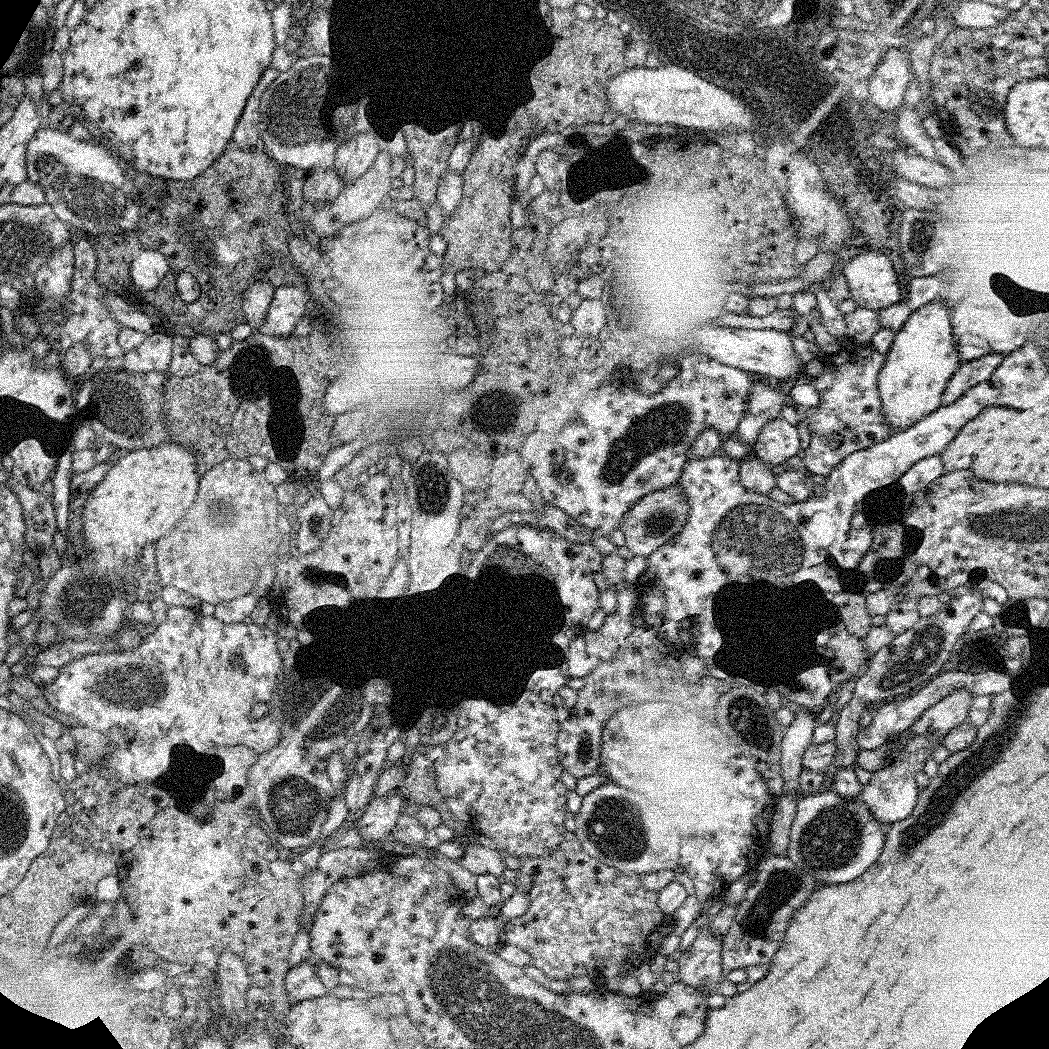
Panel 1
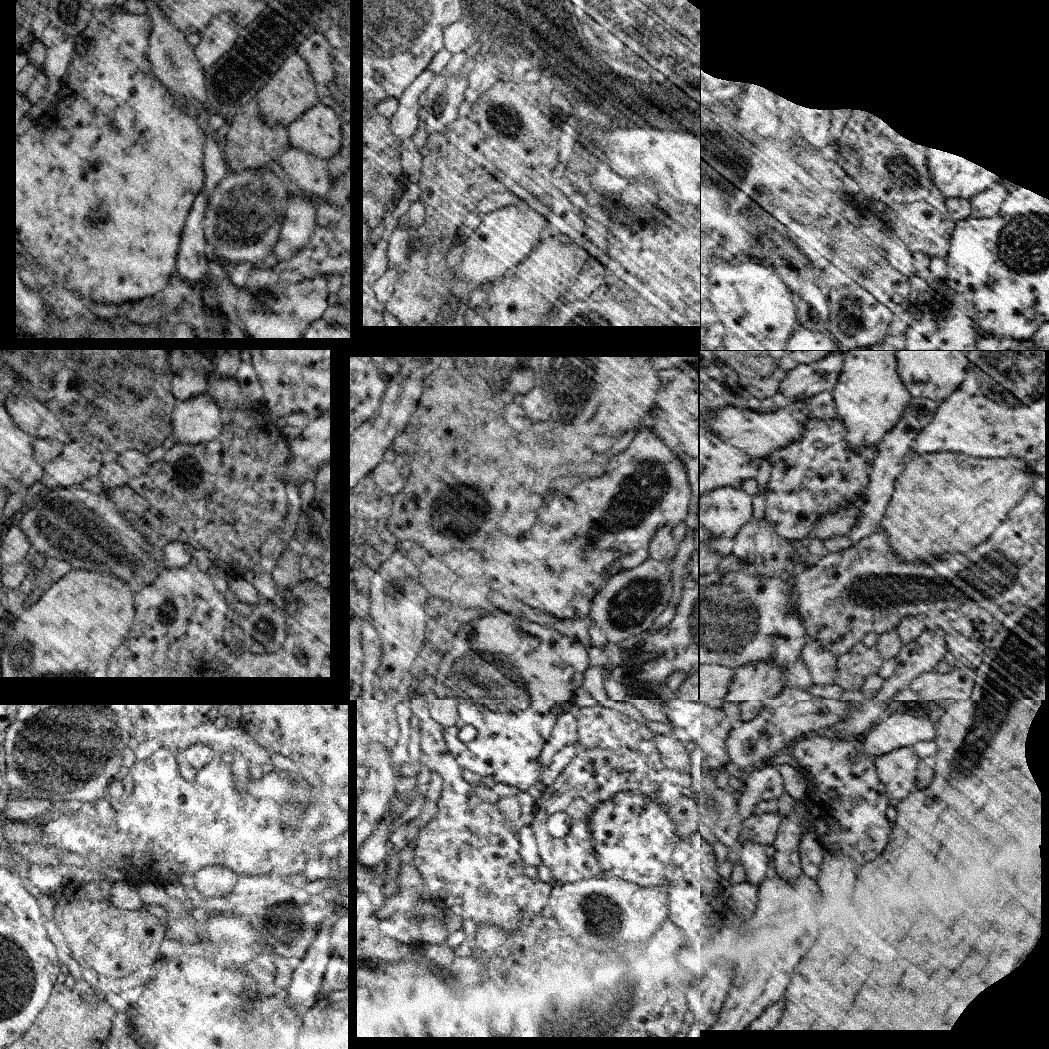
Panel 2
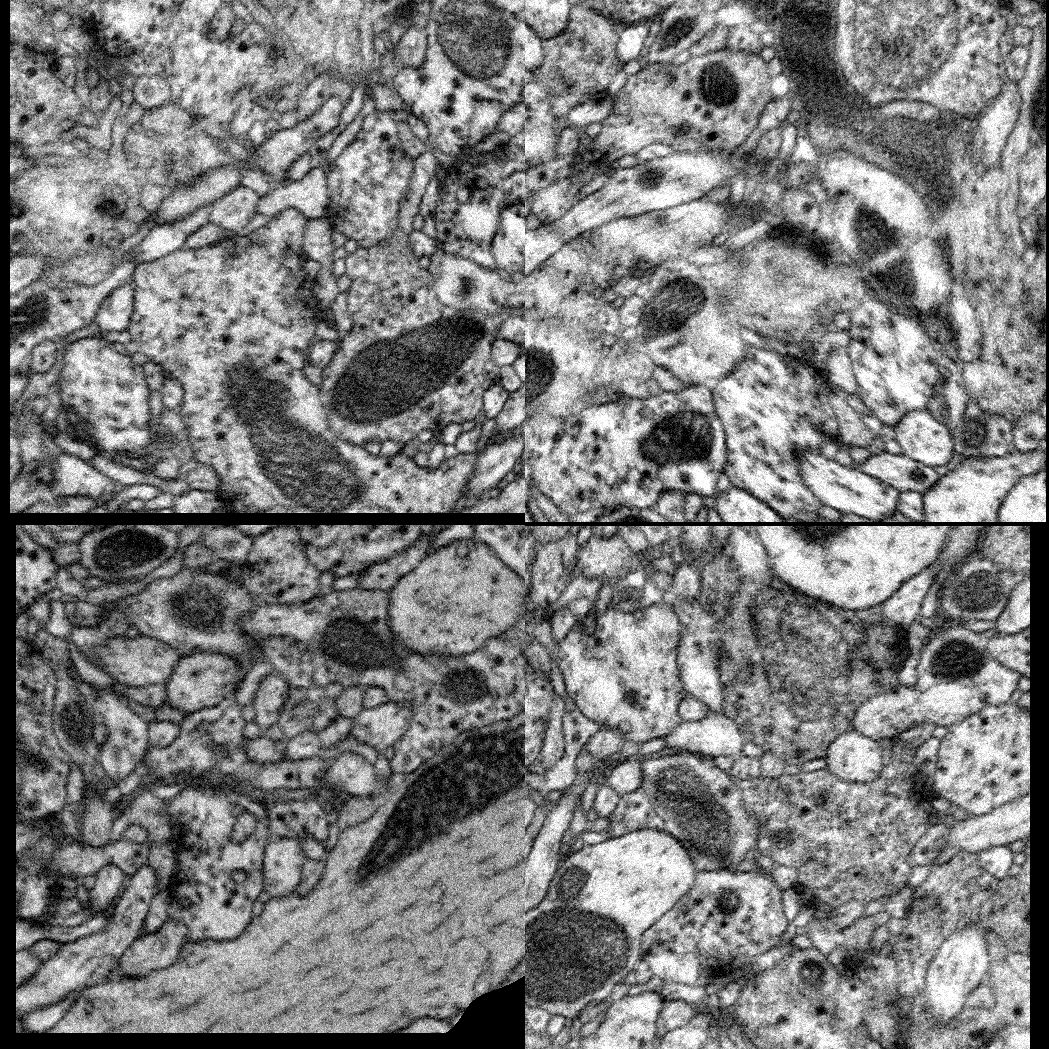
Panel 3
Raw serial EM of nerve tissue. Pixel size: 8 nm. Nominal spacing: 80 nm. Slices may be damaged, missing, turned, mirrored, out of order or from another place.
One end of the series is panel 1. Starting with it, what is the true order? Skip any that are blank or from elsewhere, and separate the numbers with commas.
1, 2, 3

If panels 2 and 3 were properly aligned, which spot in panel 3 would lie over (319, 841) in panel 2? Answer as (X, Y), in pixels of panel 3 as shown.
(262, 105)

